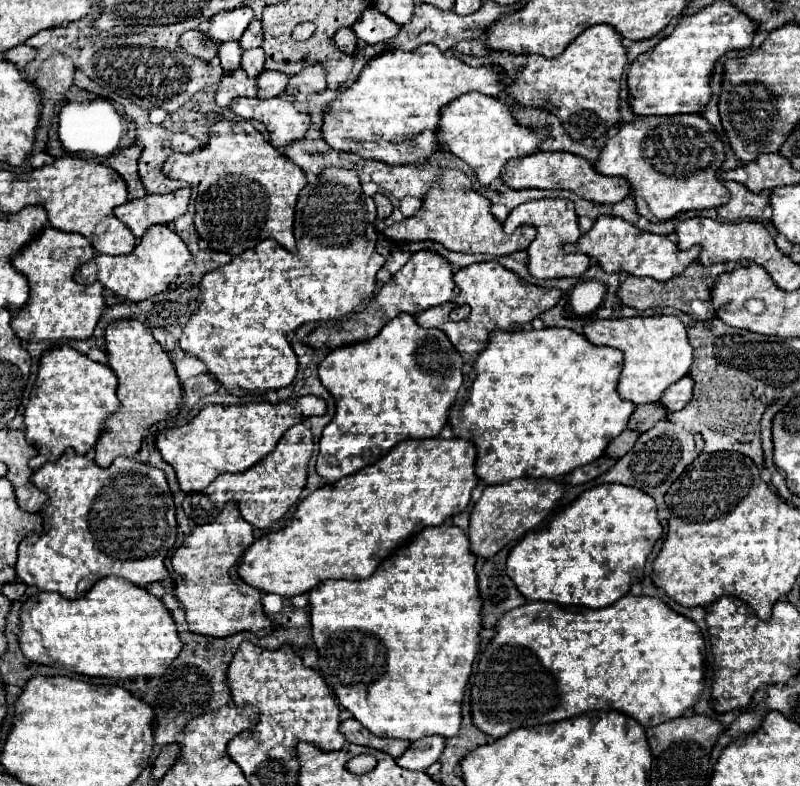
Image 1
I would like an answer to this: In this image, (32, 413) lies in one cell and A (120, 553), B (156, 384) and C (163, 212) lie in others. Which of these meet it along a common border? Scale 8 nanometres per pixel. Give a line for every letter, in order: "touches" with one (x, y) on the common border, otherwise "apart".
A: touches (60, 455)
B: touches (115, 410)
C: apart

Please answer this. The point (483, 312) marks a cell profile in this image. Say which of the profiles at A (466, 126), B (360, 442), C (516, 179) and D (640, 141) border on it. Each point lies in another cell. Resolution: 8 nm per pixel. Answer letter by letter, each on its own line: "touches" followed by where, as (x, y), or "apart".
A: apart
B: touches (443, 333)
C: apart
D: apart

